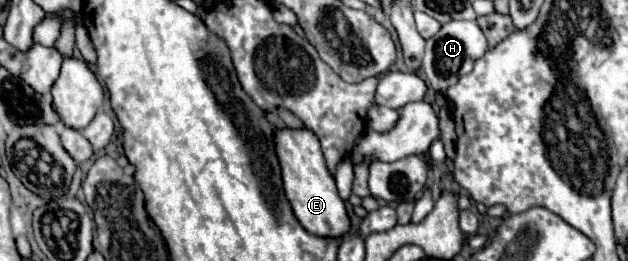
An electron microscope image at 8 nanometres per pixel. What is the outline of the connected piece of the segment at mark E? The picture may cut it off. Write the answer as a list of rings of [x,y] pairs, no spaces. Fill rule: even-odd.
[[[285,128],[275,132],[275,144],[283,172],[283,190],[301,226],[313,236],[321,238],[339,238],[347,234],[351,228],[351,218],[345,210],[345,202],[339,198],[335,178],[327,170],[317,136],[307,128],[303,130]]]

